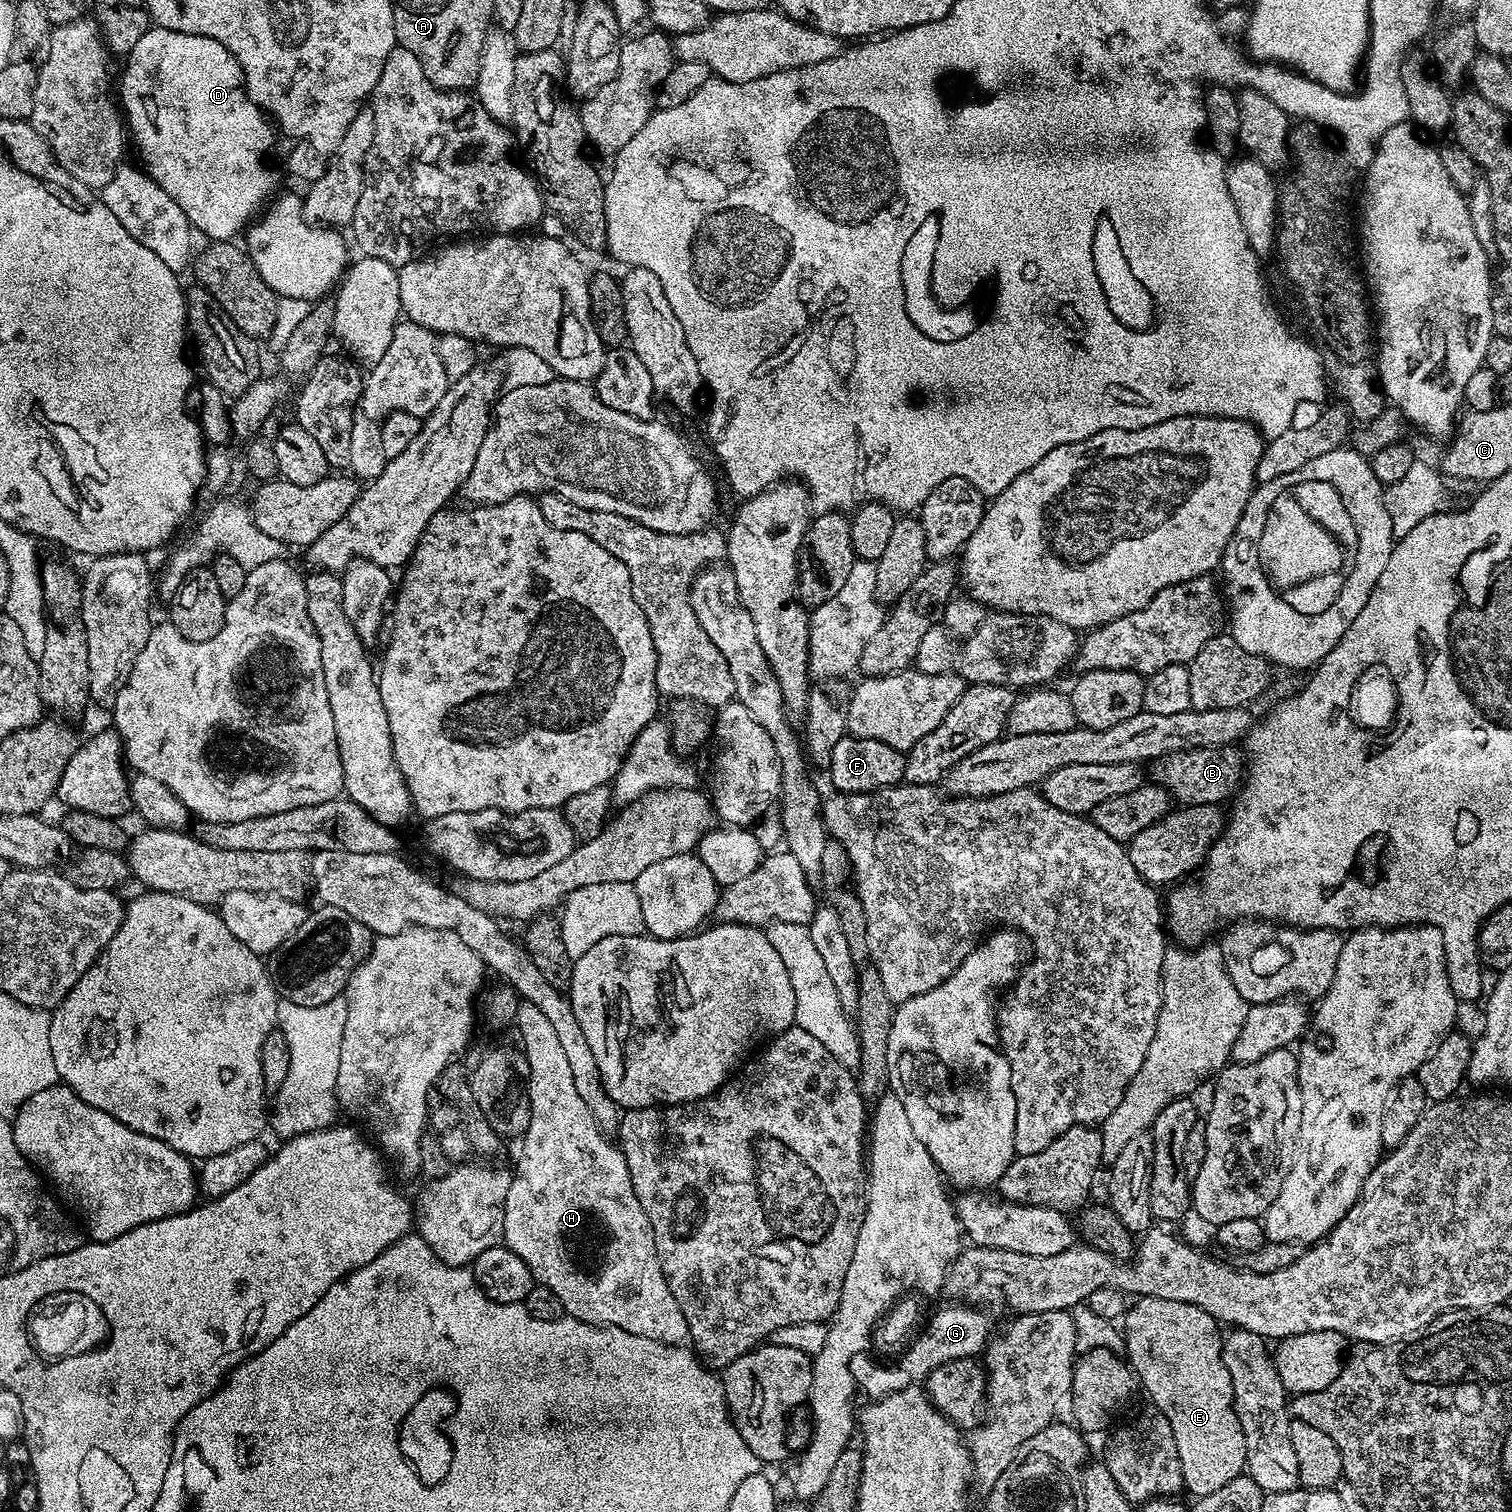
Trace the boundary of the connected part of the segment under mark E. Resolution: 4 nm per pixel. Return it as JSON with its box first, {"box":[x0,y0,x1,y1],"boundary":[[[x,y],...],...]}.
{"box":[1123,1296,1248,1498],"boundary":[[[1145,1296],[1137,1299],[1136,1304],[1127,1309],[1124,1316],[1123,1329],[1125,1335],[1125,1355],[1129,1367],[1135,1374],[1137,1381],[1145,1388],[1153,1404],[1155,1411],[1160,1412],[1170,1422],[1170,1430],[1174,1430],[1174,1446],[1178,1446],[1178,1458],[1182,1466],[1182,1478],[1184,1479],[1184,1488],[1193,1492],[1193,1497],[1199,1498],[1206,1494],[1214,1494],[1214,1490],[1222,1490],[1226,1482],[1234,1482],[1246,1468],[1248,1455],[1246,1454],[1246,1438],[1242,1434],[1242,1426],[1238,1422],[1236,1413],[1236,1399],[1232,1393],[1232,1383],[1230,1382],[1230,1370],[1226,1370],[1226,1362],[1222,1362],[1222,1328],[1221,1325],[1211,1316],[1206,1314],[1198,1306],[1190,1306],[1186,1302],[1170,1302],[1166,1298],[1154,1298]]]}

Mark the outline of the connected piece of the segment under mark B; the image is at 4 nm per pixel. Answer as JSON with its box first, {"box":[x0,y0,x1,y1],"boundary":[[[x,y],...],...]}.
{"box":[1155,746,1246,806],"boundary":[[[1232,746],[1223,748],[1187,748],[1171,752],[1155,765],[1155,779],[1167,789],[1170,797],[1184,806],[1193,804],[1223,805],[1235,797],[1246,772],[1246,756]]]}

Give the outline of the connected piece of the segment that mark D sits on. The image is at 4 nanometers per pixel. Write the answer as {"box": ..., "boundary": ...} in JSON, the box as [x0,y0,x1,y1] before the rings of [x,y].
{"box":[118,26,277,242],"boundary":[[[152,26],[146,34],[142,34],[138,46],[130,50],[125,64],[128,65],[125,66],[124,77],[120,80],[118,100],[122,105],[127,127],[130,129],[131,139],[133,136],[137,146],[140,147],[140,156],[144,159],[143,171],[178,204],[179,209],[186,214],[192,228],[199,235],[201,232],[202,235],[209,236],[207,239],[212,242],[235,241],[236,235],[239,232],[241,235],[247,229],[253,217],[269,203],[273,195],[272,187],[276,184],[276,176],[268,169],[268,155],[272,152],[272,143],[275,142],[277,133],[274,131],[273,121],[248,97],[248,91],[244,89],[244,75],[234,54],[230,54],[230,50],[222,46],[222,42],[214,42],[214,38],[206,38],[198,34],[182,34],[178,30],[166,30],[159,26]]]}

